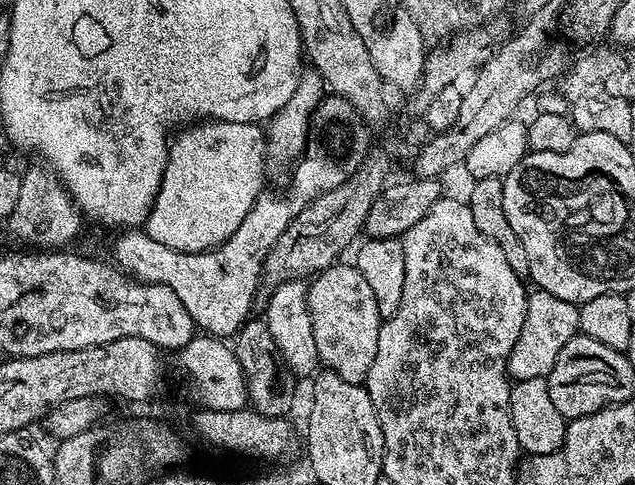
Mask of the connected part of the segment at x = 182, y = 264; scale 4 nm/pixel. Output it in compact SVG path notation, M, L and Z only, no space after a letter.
M336 95L324 96L311 116L307 146L294 162L295 170L291 173L291 186L287 193L260 193L249 215L241 219L241 227L233 231L229 240L206 253L182 253L173 247L162 247L160 251L151 247L143 257L144 263L151 265L151 273L142 274L143 282L169 287L169 291L185 303L185 311L189 311L204 334L220 339L234 338L252 314L251 304L263 280L263 264L277 239L281 239L285 227L289 227L289 223L314 197L330 189L339 189L341 183L351 178L351 172L356 168L351 157L358 158L364 152L363 144L369 139L366 126L356 117L355 109L347 99Z

